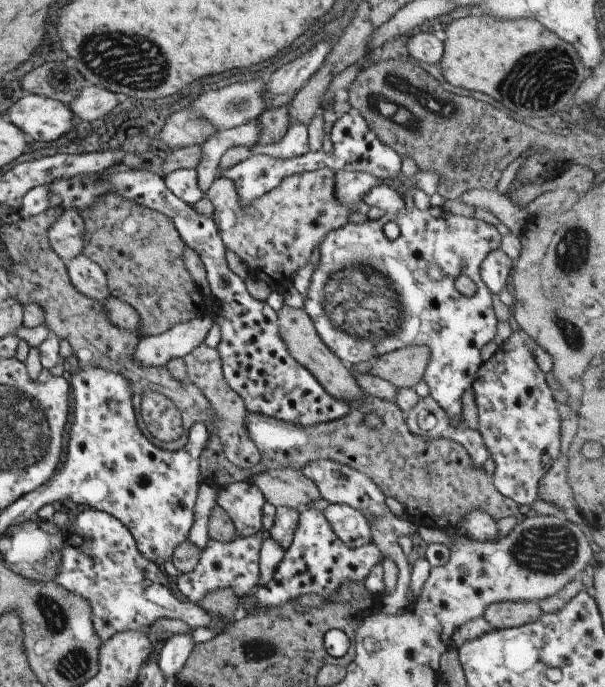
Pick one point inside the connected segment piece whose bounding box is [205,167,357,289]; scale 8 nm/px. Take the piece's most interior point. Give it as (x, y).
(275, 236)

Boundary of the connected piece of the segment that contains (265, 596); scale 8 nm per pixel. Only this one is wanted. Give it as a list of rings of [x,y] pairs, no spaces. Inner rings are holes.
[[[314,508],[305,509],[299,514],[299,524],[294,532],[293,542],[290,544],[290,548],[286,550],[286,554],[278,567],[272,580],[258,588],[254,594],[248,594],[246,602],[241,602],[241,609],[239,615],[254,614],[256,610],[260,608],[274,608],[274,606],[284,606],[284,604],[292,602],[295,598],[299,596],[304,596],[308,594],[318,594],[330,598],[334,592],[340,590],[340,586],[344,582],[362,582],[364,581],[372,572],[372,568],[378,566],[378,564],[383,562],[382,552],[378,550],[378,546],[373,543],[370,545],[362,546],[361,548],[350,548],[347,546],[334,534],[333,527],[330,526],[330,520],[326,520],[324,512],[322,510],[314,510]]]

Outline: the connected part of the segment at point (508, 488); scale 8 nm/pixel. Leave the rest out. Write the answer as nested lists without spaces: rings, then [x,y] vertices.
[[[524,330],[512,332],[509,340],[500,345],[496,353],[478,368],[476,378],[470,386],[474,391],[478,409],[478,431],[496,463],[494,487],[502,496],[514,500],[525,511],[540,499],[540,480],[549,472],[555,458],[561,454],[562,446],[559,404],[554,400],[553,391],[546,383],[545,373],[536,362],[534,348],[536,342]]]

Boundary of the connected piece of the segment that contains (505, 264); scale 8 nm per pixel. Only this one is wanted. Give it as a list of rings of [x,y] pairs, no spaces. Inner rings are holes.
[[[501,249],[490,252],[484,258],[480,266],[480,276],[490,293],[500,294],[504,286],[510,282],[514,265],[514,262]]]

